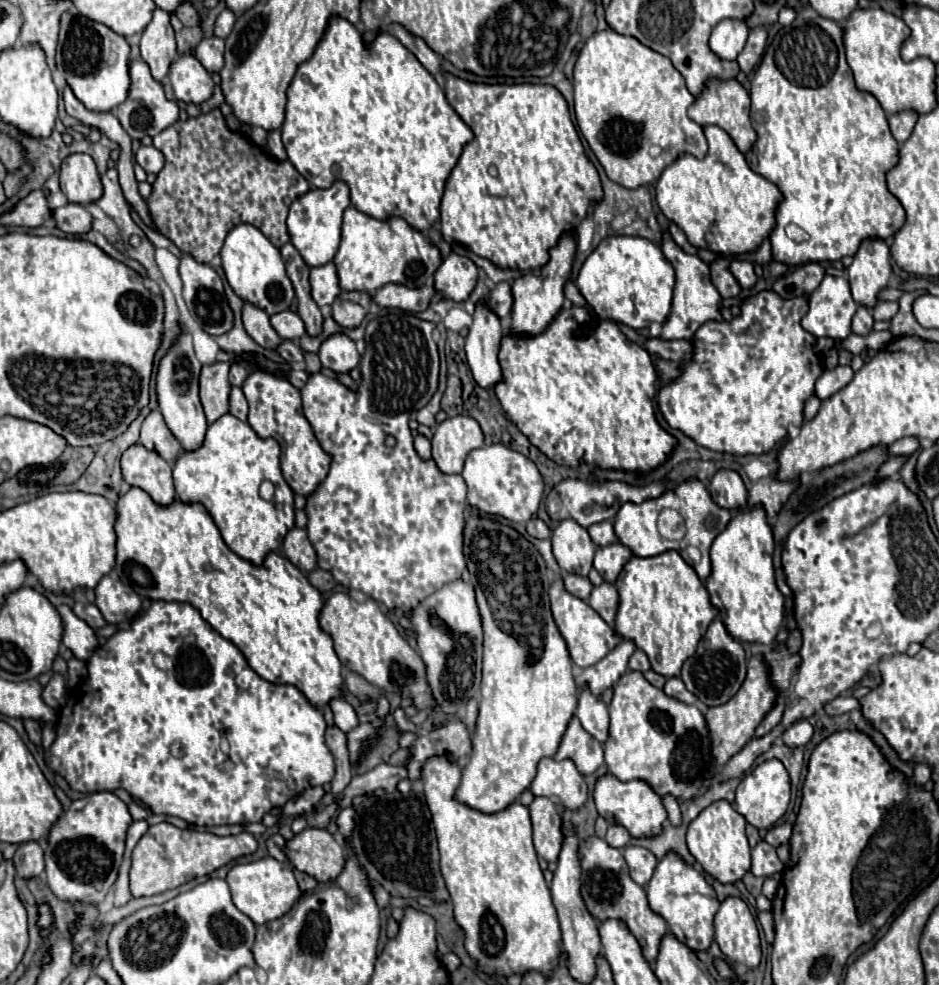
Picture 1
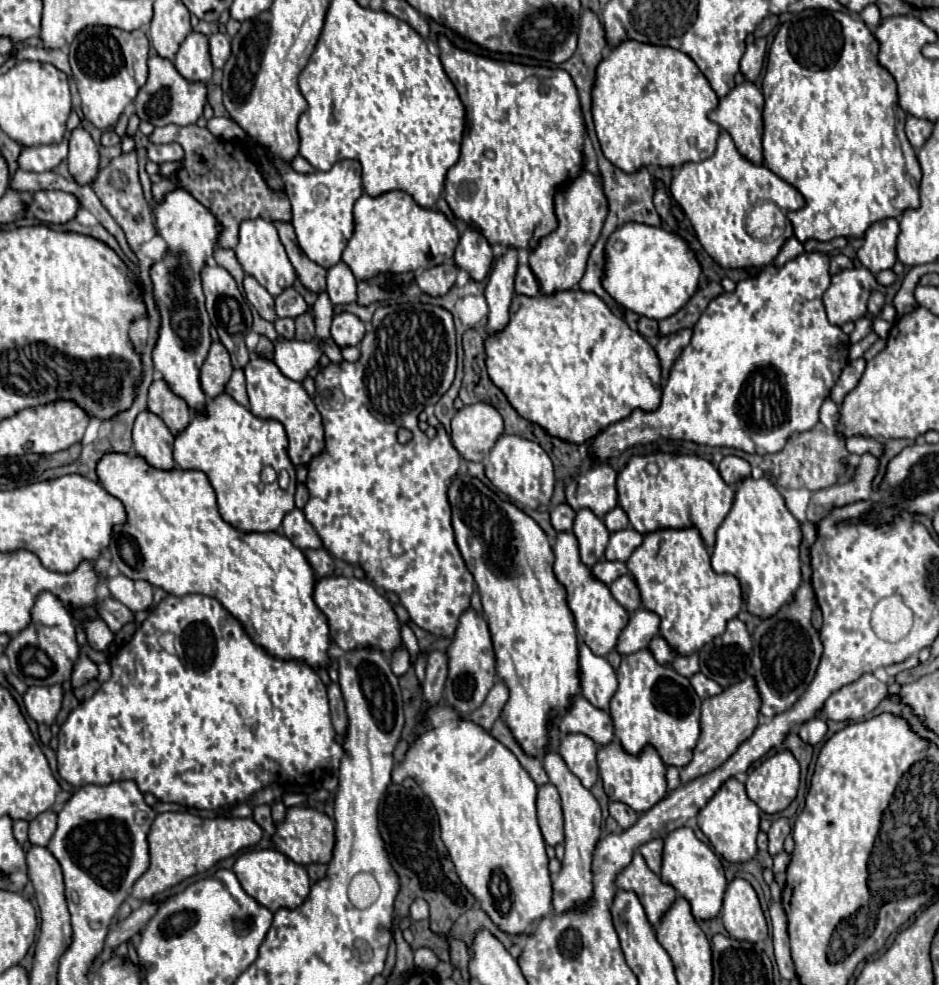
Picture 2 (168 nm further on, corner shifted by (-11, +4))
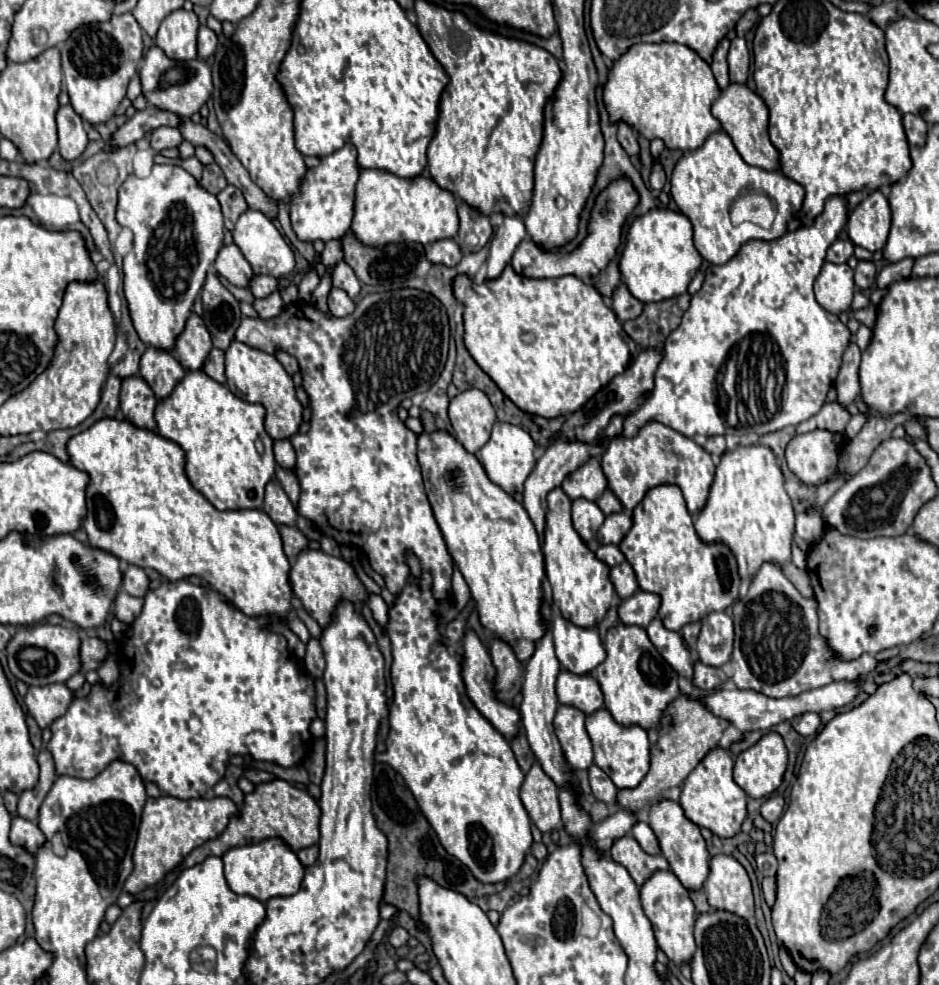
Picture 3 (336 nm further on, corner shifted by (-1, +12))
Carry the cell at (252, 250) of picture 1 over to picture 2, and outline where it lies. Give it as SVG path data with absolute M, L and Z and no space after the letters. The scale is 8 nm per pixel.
M263 218L245 220L239 228L239 244L235 248L235 254L237 254L237 260L243 266L245 274L253 276L271 296L279 296L285 288L291 288L293 282L297 280L297 274L279 240L277 228L269 220L263 220Z

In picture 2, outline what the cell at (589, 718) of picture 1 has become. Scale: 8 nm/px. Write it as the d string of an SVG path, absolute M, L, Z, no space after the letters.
M579 646L579 666L581 666L581 696L587 698L595 708L609 710L609 702L617 692L617 676L609 662L595 656L589 646Z

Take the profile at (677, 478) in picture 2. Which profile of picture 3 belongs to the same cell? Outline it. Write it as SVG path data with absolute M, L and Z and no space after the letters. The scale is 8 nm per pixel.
M613 416L607 428L601 432L599 442L605 444L605 452L601 454L601 468L609 482L609 490L621 500L625 510L633 510L647 490L659 484L675 484L683 490L683 498L691 514L703 506L703 498L707 498L707 486L711 486L711 478L715 476L713 456L695 444L693 438L687 438L661 422L647 422L637 436L623 436L623 420L625 416Z

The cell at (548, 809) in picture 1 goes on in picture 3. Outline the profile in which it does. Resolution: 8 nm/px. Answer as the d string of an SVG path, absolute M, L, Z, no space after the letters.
M539 762L531 766L525 774L525 782L521 786L521 800L529 812L531 822L541 832L551 832L561 822L559 810L559 796L555 782L543 772Z

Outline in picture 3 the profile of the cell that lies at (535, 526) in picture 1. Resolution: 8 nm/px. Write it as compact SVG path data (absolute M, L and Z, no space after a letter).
M555 488L549 494L551 494L551 510L547 510L543 556L545 556L545 574L553 592L553 604L559 606L561 614L571 622L575 622L577 626L595 626L601 622L615 596L615 588L609 580L611 568L605 562L601 562L595 556L595 552L589 550L589 546L581 540L581 536L573 528L569 512L571 508L569 496L561 488Z

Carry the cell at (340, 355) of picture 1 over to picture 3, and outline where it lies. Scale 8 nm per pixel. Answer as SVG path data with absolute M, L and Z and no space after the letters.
M331 288L327 304L329 304L329 312L335 314L337 318L347 316L347 314L351 314L351 310L355 310L353 300L341 288Z

